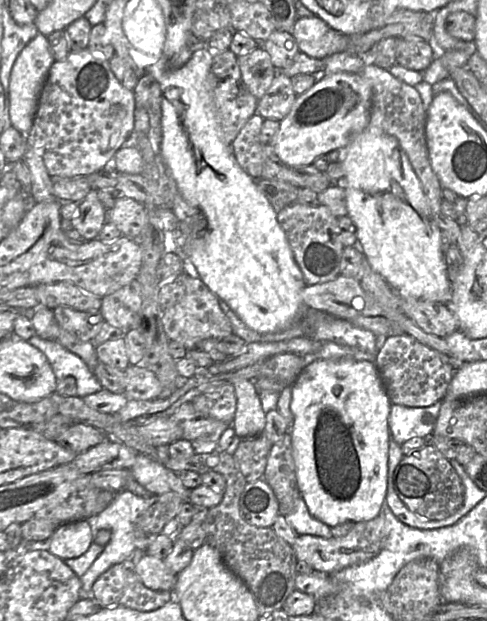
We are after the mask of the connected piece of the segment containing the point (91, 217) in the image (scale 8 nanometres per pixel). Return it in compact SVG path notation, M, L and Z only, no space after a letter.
M91 189L78 203L77 212L70 221L84 241L98 238L103 225L107 222L107 210L95 189Z

